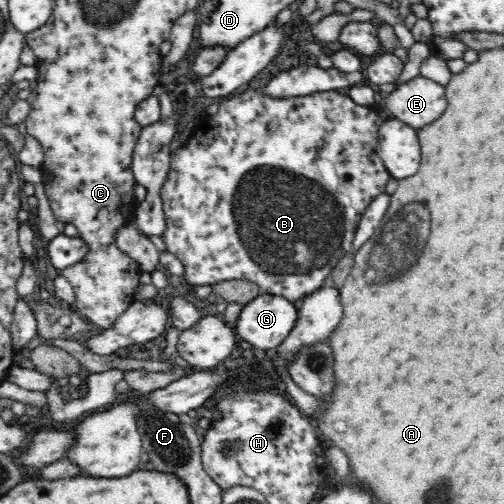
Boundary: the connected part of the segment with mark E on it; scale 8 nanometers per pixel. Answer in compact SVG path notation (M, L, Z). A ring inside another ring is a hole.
M418 75L397 85L383 106L390 117L416 130L439 120L447 110L445 86Z

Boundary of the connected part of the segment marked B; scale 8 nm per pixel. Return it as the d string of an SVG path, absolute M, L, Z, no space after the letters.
M252 87L241 95L220 103L218 112L210 116L204 124L197 125L188 143L174 151L170 161L170 172L161 189L166 219L166 228L161 238L166 251L180 259L187 284L197 287L220 284L226 280L247 280L255 284L261 294L281 296L288 302L298 304L305 296L328 282L334 267L353 250L353 241L361 216L379 194L386 193L386 184L391 177L377 153L377 138L380 125L383 124L378 113L373 106L358 106L347 94L335 90L278 99L265 96L259 89Z

